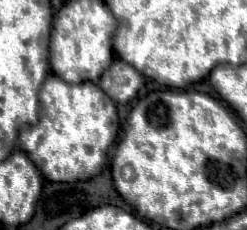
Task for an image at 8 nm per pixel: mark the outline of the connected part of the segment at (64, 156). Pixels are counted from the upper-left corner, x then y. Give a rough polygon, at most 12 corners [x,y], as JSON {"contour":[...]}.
{"contour":[[49,74],[19,146],[51,182],[89,180],[117,139],[113,100]]}

